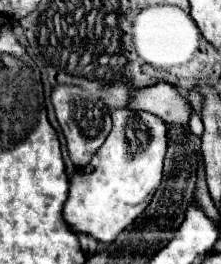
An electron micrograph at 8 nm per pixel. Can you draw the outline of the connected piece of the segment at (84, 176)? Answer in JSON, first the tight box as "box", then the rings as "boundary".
{"box":[62,108,168,242],"boundary":[[[118,108],[112,112],[112,132],[108,134],[106,142],[100,146],[100,150],[92,156],[90,164],[76,170],[70,178],[70,190],[68,198],[62,208],[62,218],[68,224],[68,228],[74,234],[86,234],[94,238],[96,242],[112,242],[124,228],[128,228],[150,204],[156,188],[162,180],[162,162],[168,146],[166,138],[166,124],[160,118],[154,118],[154,114],[146,112],[130,112],[126,108]]]}

